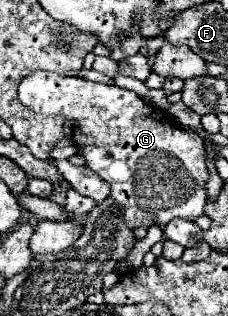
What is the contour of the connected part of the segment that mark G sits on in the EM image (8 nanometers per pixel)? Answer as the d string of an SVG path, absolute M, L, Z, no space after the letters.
M31 72L19 84L19 100L33 112L47 116L63 114L65 120L71 122L71 128L75 128L71 138L77 148L77 154L85 158L87 166L93 172L97 172L103 180L111 184L111 198L123 210L125 226L129 226L131 230L139 226L149 228L153 224L163 228L173 218L195 220L203 214L207 202L205 182L209 178L209 170L205 166L203 140L195 132L185 132L173 126L173 122L163 110L151 106L135 92L81 78L65 78L57 72Z

